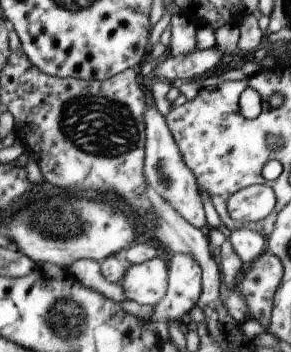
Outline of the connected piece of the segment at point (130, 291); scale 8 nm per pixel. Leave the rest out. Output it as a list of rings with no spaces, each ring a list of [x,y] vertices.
[[[156,257],[141,265],[130,265],[119,284],[127,300],[157,306],[168,289],[167,263]]]

